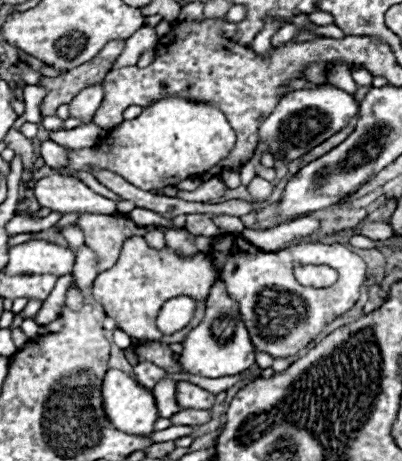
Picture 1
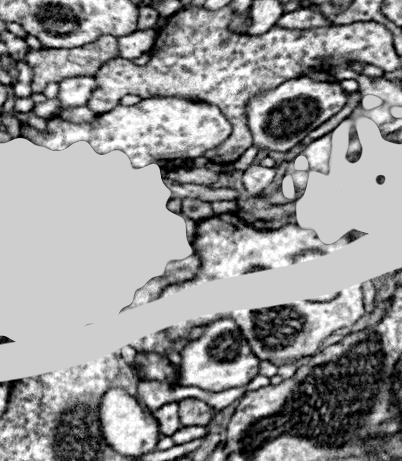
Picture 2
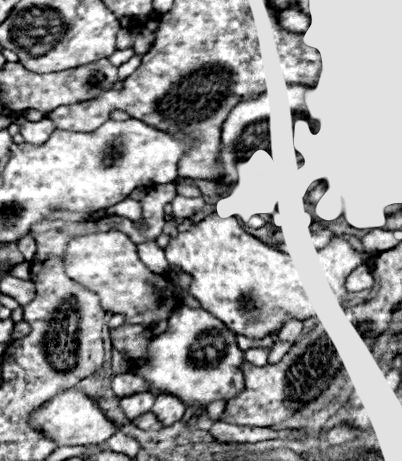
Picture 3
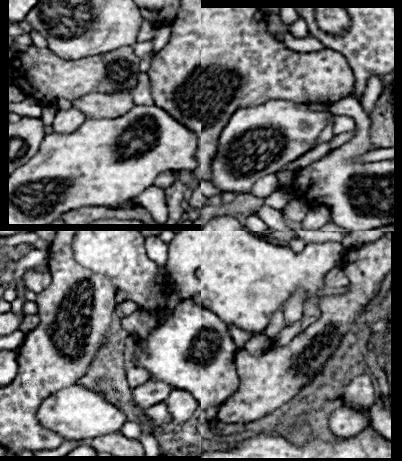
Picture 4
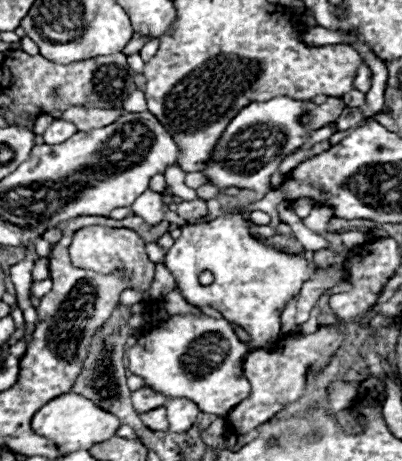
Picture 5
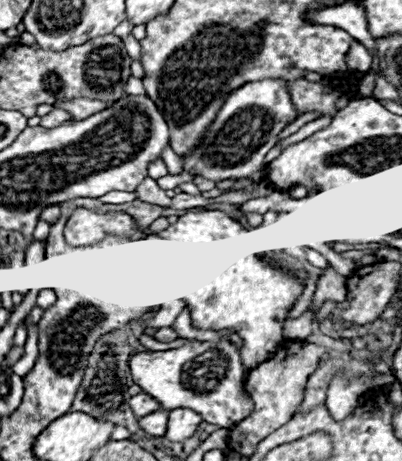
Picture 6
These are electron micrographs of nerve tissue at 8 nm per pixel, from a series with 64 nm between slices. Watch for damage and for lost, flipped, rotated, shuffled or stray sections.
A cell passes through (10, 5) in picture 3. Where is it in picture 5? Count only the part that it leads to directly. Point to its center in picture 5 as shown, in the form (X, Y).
(6, 13)

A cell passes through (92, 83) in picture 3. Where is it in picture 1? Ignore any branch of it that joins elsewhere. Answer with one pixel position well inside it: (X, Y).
(61, 90)

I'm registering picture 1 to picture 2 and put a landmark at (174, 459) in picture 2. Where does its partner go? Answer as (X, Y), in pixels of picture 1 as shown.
(168, 441)

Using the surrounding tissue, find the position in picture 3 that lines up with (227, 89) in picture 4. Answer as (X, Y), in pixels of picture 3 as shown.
(228, 83)

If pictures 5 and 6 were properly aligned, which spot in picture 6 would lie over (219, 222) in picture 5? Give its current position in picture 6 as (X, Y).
(216, 212)

